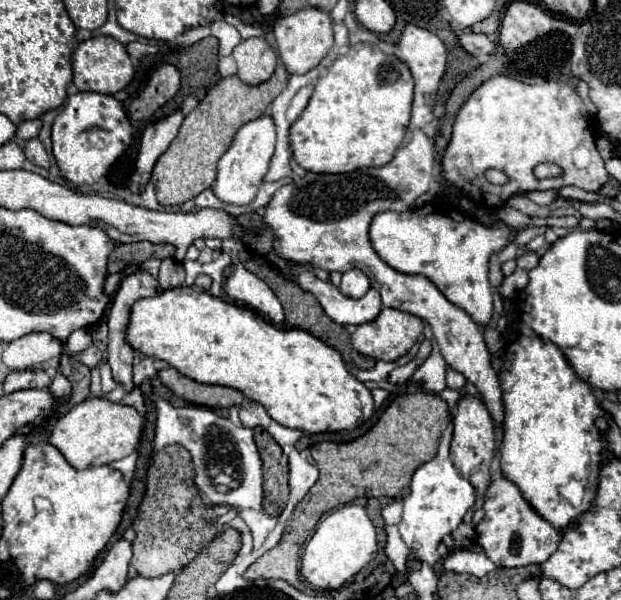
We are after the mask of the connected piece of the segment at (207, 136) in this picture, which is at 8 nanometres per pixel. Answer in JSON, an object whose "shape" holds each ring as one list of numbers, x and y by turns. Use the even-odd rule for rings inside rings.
{"shape":[[275,75,269,81,253,87,245,85,239,77,219,79,207,91,199,107,185,117,179,135,169,145,169,149,157,159,151,173,151,183,155,185,157,201,161,205,183,205,185,201,211,187,217,177,217,161,231,145,231,135,235,135,235,131,247,121,263,115,283,87,285,83,279,81]]}

